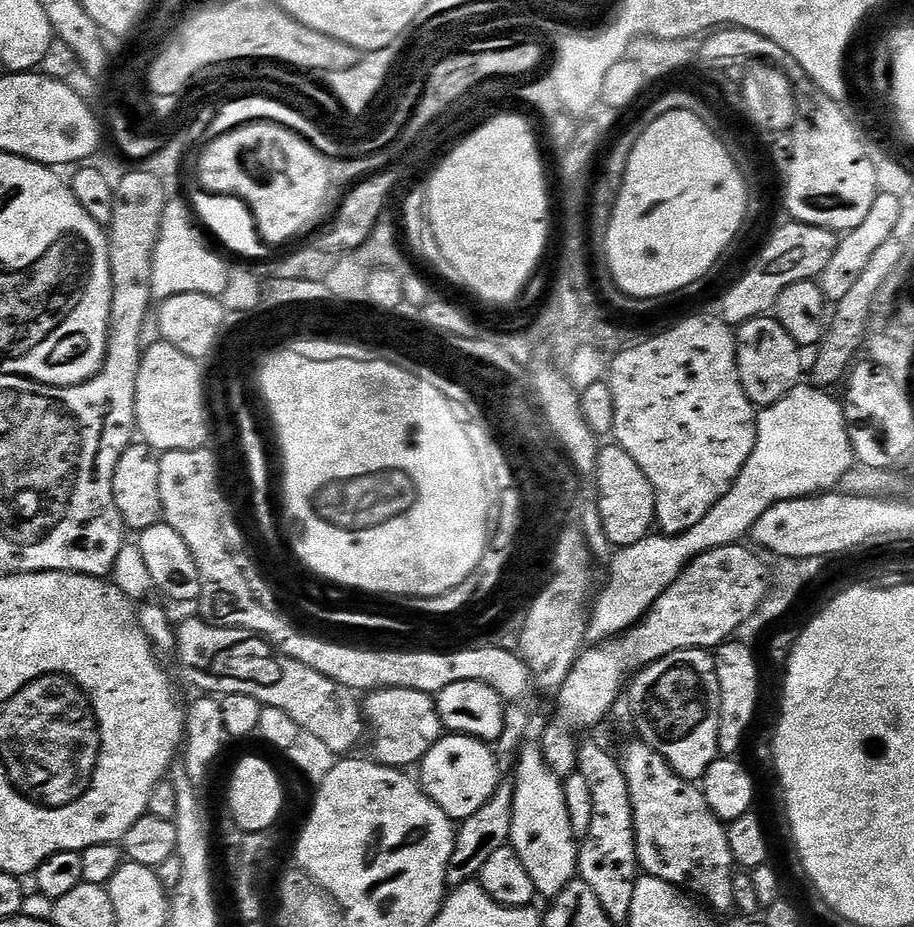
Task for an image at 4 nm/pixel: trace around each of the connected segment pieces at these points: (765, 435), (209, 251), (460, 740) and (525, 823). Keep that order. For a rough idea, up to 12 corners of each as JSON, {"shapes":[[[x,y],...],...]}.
{"shapes":[[[798,386],[756,417],[730,490],[619,549],[587,639],[636,627],[691,560],[854,467],[844,404]],[[169,199],[153,250],[153,297],[227,290],[230,265],[191,207]],[[441,735],[418,783],[453,822],[482,810],[502,779],[483,740]],[[539,743],[514,763],[510,847],[537,897],[577,879],[561,777]]]}

